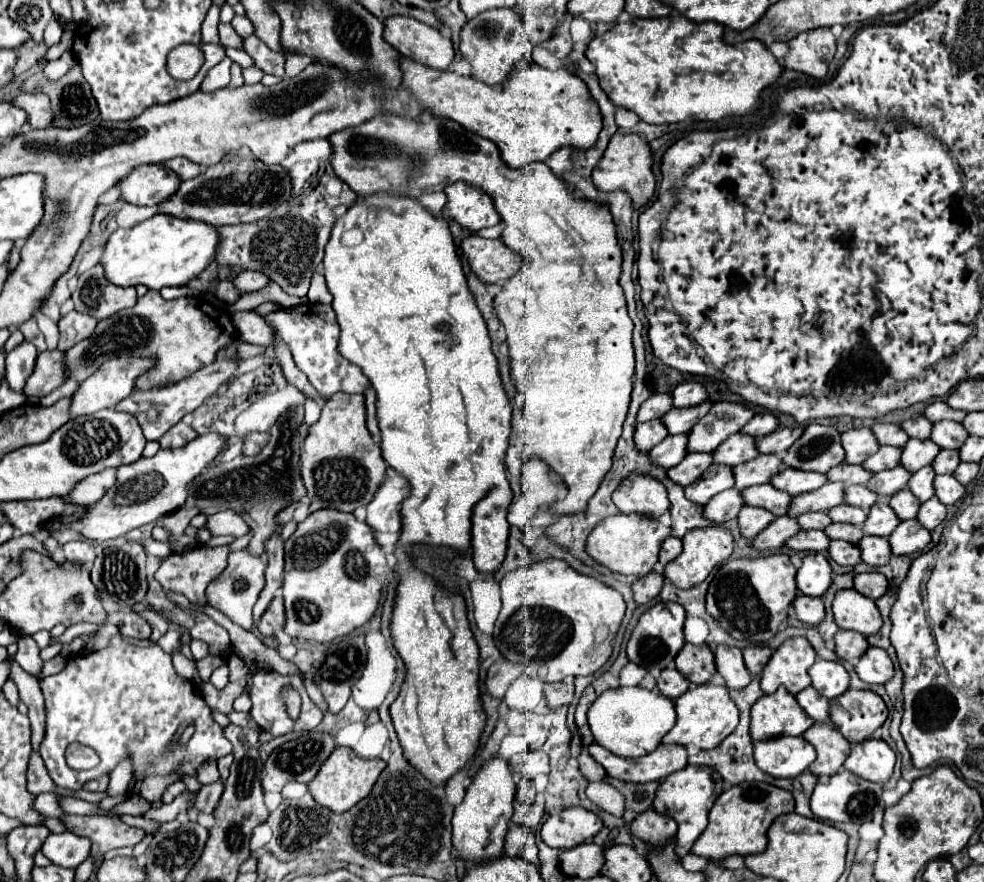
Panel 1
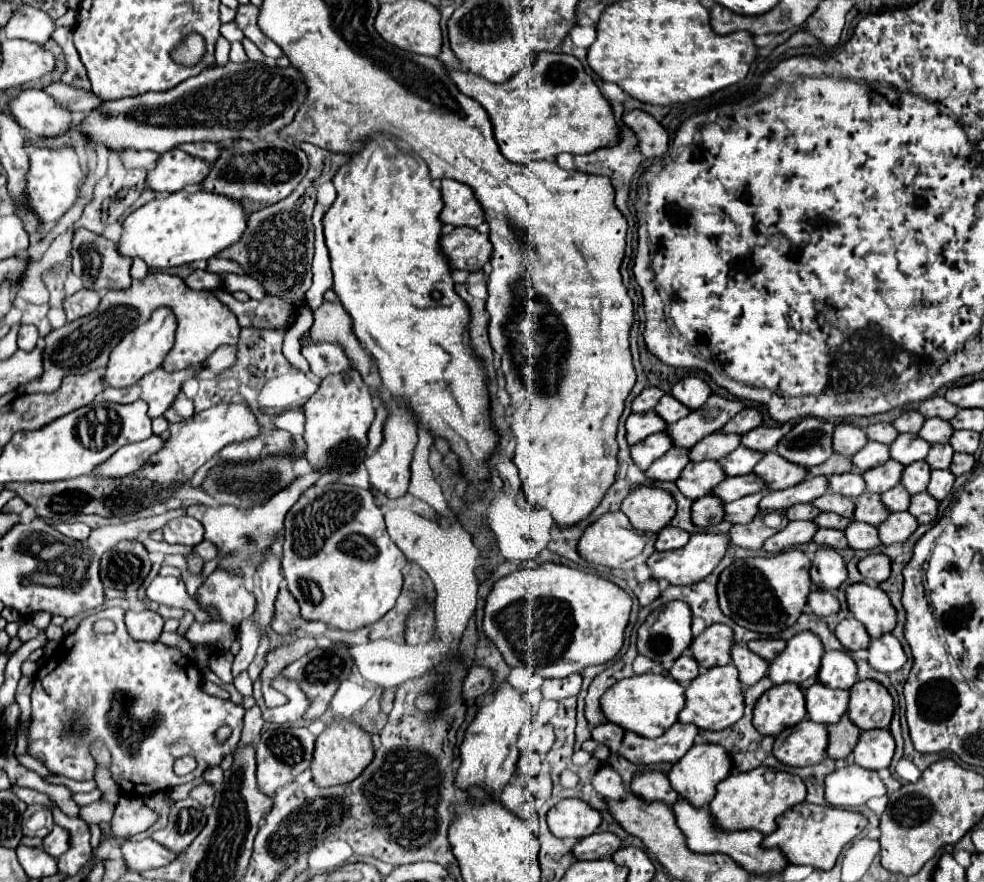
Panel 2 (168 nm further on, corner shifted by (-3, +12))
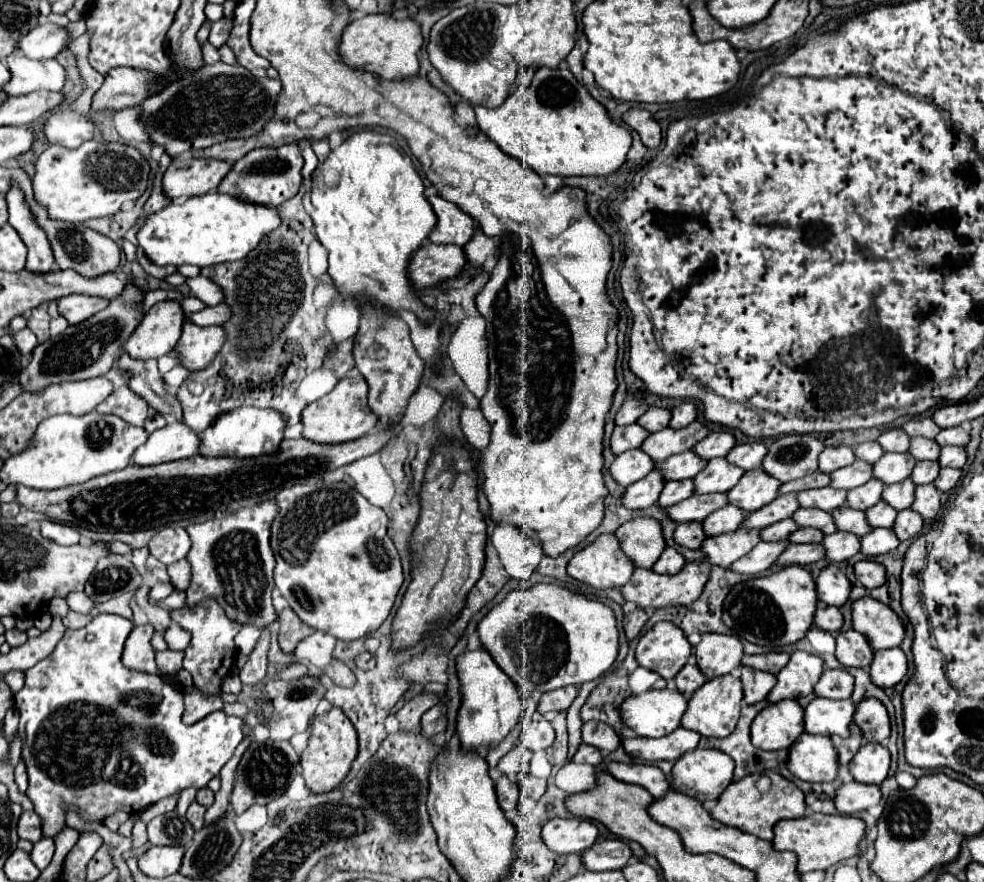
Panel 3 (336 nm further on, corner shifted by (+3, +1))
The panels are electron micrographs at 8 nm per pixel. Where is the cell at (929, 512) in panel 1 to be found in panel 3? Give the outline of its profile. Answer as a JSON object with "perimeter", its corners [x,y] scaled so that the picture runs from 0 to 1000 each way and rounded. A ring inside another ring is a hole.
{"perimeter":[[[921,576],[921,578],[913,580],[913,587],[911,587],[907,601],[911,603],[913,612],[923,612],[923,610],[931,610],[931,608],[935,608],[935,603],[937,603],[937,594],[939,594],[937,585],[935,585],[933,580]]]}

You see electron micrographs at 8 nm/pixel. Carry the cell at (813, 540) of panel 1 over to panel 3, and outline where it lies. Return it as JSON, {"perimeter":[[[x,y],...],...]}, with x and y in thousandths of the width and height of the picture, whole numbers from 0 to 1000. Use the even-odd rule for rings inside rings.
{"perimeter":[[[772,615],[762,624],[762,628],[750,633],[750,637],[744,637],[740,646],[746,646],[748,651],[760,651],[770,653],[774,649],[780,649],[785,637],[791,633],[791,628],[801,619],[801,615]]]}

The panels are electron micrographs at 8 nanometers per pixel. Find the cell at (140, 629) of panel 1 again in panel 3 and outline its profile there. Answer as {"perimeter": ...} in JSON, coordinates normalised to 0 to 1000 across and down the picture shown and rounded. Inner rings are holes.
{"perimeter":[[[152,707],[148,710],[136,710],[132,717],[128,730],[126,730],[126,741],[124,741],[124,753],[130,755],[132,760],[148,762],[148,764],[161,764],[159,748],[157,748],[157,735],[152,730],[152,723],[157,719],[157,712]]]}

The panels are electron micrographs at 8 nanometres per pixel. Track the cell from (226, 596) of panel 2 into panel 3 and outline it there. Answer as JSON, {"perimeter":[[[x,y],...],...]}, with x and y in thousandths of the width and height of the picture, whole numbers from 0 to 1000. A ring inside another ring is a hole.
{"perimeter":[[[209,680],[209,683],[201,685],[199,689],[175,692],[173,701],[195,719],[195,726],[193,726],[191,735],[187,737],[185,755],[187,755],[187,760],[191,760],[195,764],[197,778],[207,789],[224,789],[224,776],[226,776],[228,766],[232,766],[232,762],[238,753],[238,744],[240,744],[238,721],[244,717],[244,707],[230,701],[228,692],[217,680]]]}

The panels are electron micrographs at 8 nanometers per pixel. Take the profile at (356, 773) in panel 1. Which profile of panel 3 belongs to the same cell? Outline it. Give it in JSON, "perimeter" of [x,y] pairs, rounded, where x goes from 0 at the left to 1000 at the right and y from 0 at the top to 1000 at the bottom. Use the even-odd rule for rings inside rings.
{"perimeter":[[[335,803],[329,812],[319,812],[313,846],[305,855],[305,871],[311,891],[317,898],[335,898],[352,882],[362,855],[364,855],[364,837],[360,832],[358,819],[352,814],[352,810],[348,810],[348,805]]]}

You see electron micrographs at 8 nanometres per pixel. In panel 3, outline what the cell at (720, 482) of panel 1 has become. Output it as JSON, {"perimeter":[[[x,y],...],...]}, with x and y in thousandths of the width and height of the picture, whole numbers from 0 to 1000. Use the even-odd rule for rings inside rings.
{"perimeter":[[[689,544],[689,546],[677,546],[675,556],[669,565],[671,574],[685,574],[705,560],[705,546],[703,544]]]}

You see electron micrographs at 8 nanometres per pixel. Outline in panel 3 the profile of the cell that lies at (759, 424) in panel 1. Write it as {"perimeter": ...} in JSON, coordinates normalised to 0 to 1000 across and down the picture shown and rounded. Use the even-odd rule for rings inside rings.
{"perimeter":[[[724,490],[720,492],[717,499],[709,501],[703,510],[713,519],[713,522],[724,522],[724,519],[734,519],[742,512],[742,508],[748,503],[746,494],[742,490]]]}

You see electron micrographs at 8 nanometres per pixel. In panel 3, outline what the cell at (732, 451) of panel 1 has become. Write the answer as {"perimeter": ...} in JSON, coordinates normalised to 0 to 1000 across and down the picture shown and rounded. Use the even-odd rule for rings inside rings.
{"perimeter":[[[699,510],[693,515],[685,515],[685,519],[677,519],[677,524],[669,524],[665,531],[671,537],[675,537],[675,544],[679,546],[679,544],[705,542],[715,528],[717,524]]]}

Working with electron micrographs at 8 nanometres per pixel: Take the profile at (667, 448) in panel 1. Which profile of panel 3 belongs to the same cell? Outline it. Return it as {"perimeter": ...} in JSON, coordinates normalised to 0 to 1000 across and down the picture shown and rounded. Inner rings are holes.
{"perimeter":[[[650,508],[638,510],[632,517],[626,517],[622,528],[620,528],[620,537],[624,542],[624,546],[628,546],[630,551],[640,551],[644,546],[648,546],[650,542],[654,542],[661,533],[665,531],[665,524],[661,517],[657,517]]]}

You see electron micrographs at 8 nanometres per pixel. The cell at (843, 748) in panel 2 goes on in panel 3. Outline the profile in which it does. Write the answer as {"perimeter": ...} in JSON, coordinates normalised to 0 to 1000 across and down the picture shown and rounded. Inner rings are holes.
{"perimeter":[[[868,819],[864,821],[864,830],[866,830],[864,837],[846,834],[846,841],[852,848],[852,859],[854,859],[856,868],[862,868],[862,864],[868,859],[868,855],[876,846],[876,828],[872,828],[872,823]]]}

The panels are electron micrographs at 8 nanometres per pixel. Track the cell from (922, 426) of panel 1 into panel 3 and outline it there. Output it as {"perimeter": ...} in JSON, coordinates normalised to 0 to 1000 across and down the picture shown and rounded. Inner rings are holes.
{"perimeter":[[[907,485],[892,494],[892,503],[898,512],[923,512],[925,494],[917,485]]]}

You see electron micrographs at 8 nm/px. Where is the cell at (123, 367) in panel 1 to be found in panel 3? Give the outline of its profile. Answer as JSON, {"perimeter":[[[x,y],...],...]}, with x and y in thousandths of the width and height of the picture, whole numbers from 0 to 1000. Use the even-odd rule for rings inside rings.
{"perimeter":[[[181,340],[161,342],[146,358],[126,395],[140,408],[163,406],[179,392],[185,379],[185,365],[189,365],[189,356]]]}

